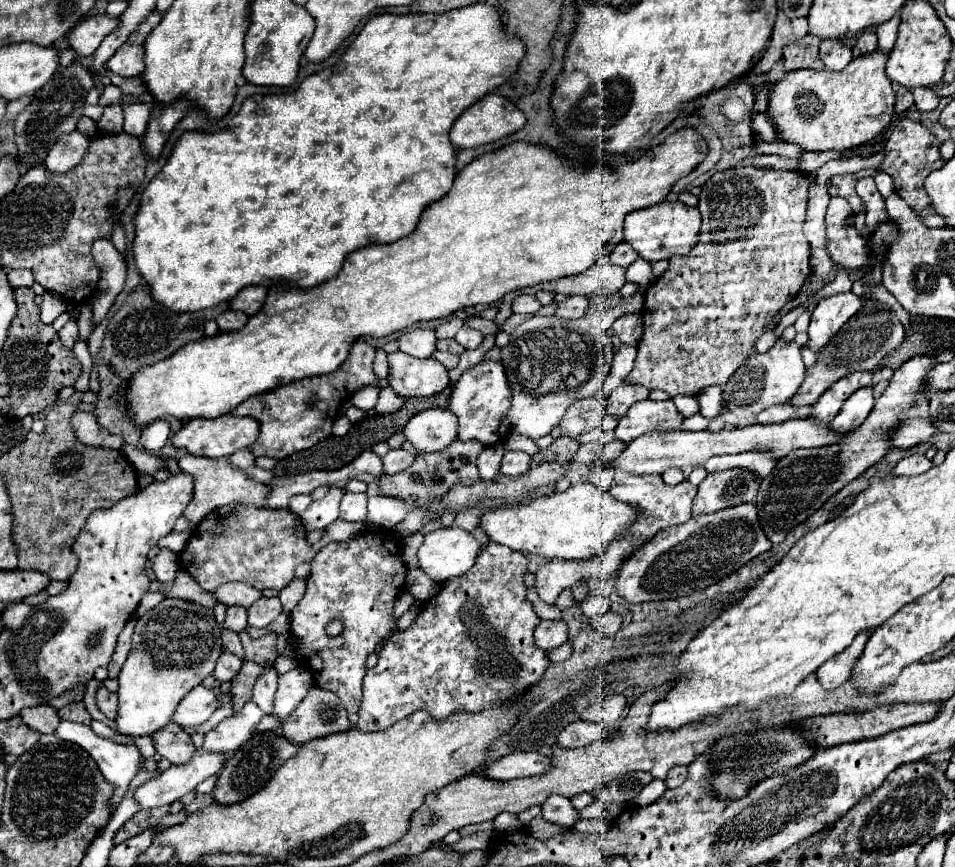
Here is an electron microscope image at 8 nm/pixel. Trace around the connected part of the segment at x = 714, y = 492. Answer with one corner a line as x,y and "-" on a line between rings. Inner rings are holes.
744,469
708,473
708,477
698,485
692,515
716,513
724,507
756,501
758,485
760,481
756,481
756,477
752,477
750,473
744,473

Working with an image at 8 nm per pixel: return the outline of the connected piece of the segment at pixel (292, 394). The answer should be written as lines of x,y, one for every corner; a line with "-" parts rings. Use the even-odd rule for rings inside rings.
358,339
352,345
348,359
334,373
292,381
288,385
280,385
268,393
254,395
244,403
240,403
230,413
248,415
260,423
260,435
250,445
250,451
256,457
264,455
264,457
284,459
296,451
310,449
318,441
326,439
330,435
332,423
336,421
336,413
340,411
342,401
360,387
378,383
378,379
372,373
372,361
374,361
374,349

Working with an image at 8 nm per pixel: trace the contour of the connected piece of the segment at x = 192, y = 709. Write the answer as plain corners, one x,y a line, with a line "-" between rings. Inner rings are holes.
198,685
196,689
192,689
192,693
188,693
184,697
184,701
180,701
172,721
176,721
176,725
180,727
190,727
190,725
200,725
204,723
220,705
224,705
228,701
226,695
216,695
212,689
206,689
202,685

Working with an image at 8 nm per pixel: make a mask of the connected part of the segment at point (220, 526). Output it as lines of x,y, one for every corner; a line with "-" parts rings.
226,505
210,511
198,525
198,531
194,531
188,539
188,545
178,555
178,565
190,573
190,577
206,591
214,591
224,583
230,581
242,581
250,583
252,587
264,591
264,589
276,589
282,591
292,579
294,571
300,563
312,561
312,557
320,551
320,545
310,545
306,541
306,527
302,525
300,517
294,515
290,509
266,509
266,507
252,507
252,505

